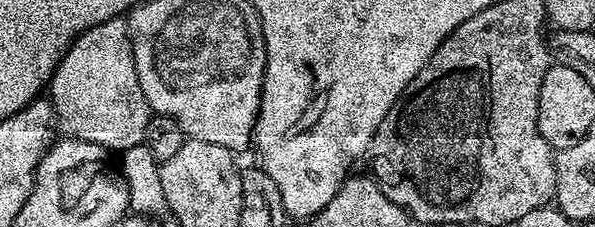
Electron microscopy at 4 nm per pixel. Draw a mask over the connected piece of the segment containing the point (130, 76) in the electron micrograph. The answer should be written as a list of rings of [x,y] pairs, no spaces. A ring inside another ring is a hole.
[[[118,16],[83,31],[70,44],[68,52],[63,55],[61,63],[53,71],[47,94],[52,101],[60,133],[64,137],[87,140],[91,144],[99,144],[110,152],[122,152],[144,143],[151,111],[143,96],[143,88],[139,88],[139,72],[135,72],[135,56],[129,39],[128,21]]]

